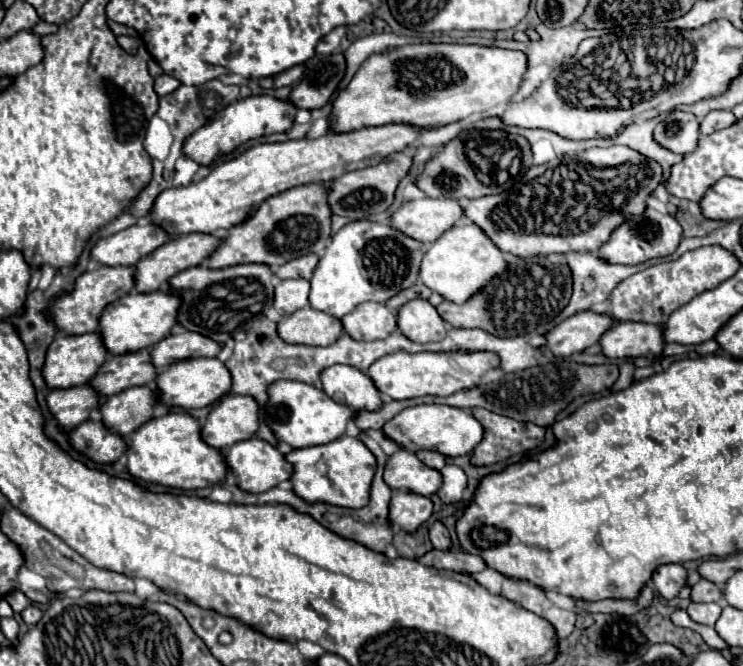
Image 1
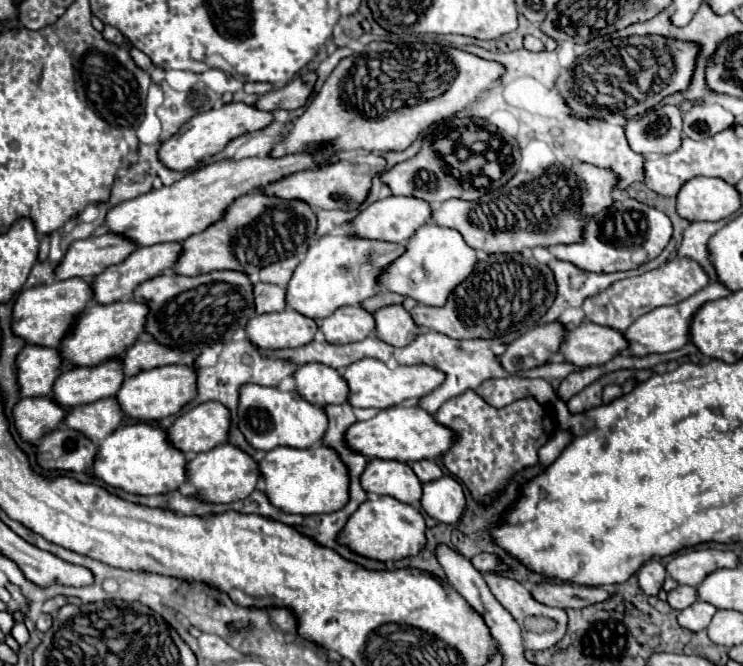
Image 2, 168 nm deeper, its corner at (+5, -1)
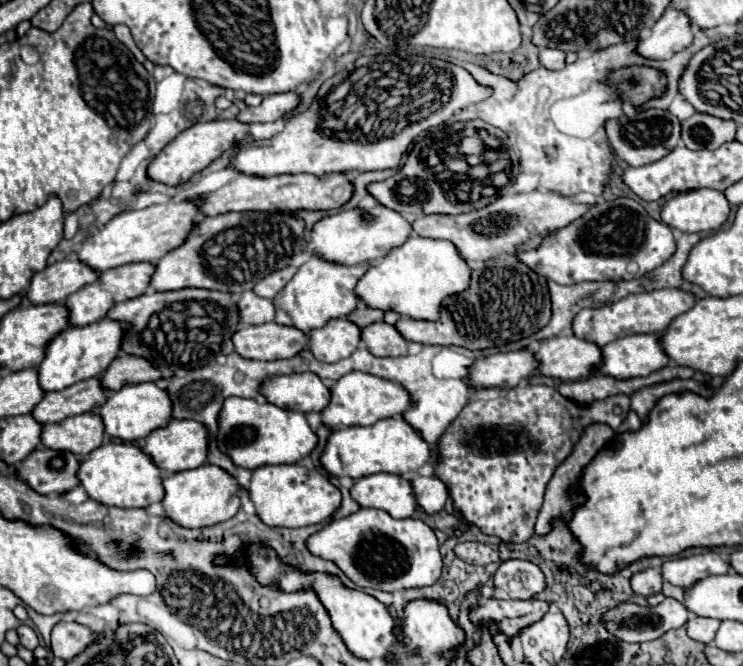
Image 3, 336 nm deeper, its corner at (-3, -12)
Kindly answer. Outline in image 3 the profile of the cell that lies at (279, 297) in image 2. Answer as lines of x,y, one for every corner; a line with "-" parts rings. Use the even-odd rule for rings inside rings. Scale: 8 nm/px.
244,292
240,298
242,324
266,324
276,316
276,306
270,298
256,296
254,292

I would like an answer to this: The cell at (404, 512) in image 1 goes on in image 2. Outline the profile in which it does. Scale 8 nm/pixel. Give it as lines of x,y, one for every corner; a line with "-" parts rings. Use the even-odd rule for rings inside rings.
374,497
366,499
354,513
348,517
344,529
338,537
340,545
348,547
356,555
362,555
372,561
400,561
404,557
414,557
426,545
426,523
418,507
400,503
394,497

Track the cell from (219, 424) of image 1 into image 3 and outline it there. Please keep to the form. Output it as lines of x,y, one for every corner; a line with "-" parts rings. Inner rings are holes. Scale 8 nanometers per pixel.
170,420
166,428
158,428
144,442
142,448
148,456
152,456
154,464
166,474
194,470
208,462
208,430
204,424
196,420

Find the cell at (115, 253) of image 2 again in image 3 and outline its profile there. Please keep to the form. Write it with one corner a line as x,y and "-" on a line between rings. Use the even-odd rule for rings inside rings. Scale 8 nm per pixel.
66,258
38,272
26,292
32,304
62,304
80,288
96,282
100,272
88,268
78,258

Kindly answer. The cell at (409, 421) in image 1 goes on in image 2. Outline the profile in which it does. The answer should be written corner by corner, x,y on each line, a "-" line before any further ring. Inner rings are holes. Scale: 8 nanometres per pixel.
388,407
376,413
376,417
352,423
344,433
344,443
350,451
364,455
366,459
392,459
412,463
420,459
438,459
446,453
454,441
454,433
436,423
432,415
420,407

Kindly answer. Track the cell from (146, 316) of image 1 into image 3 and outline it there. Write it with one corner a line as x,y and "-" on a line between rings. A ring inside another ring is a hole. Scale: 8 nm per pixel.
104,318
88,326
68,326
48,344
48,352
42,364
38,366
40,386
46,392
54,392
54,390
64,390
76,382
100,376
122,350
122,338
128,330
130,330
128,322
118,322
110,318

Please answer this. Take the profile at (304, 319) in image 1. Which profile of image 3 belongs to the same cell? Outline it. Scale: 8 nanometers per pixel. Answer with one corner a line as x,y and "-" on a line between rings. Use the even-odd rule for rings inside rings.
276,322
240,328
232,340
236,352
250,360
294,358
310,344
310,336
306,332

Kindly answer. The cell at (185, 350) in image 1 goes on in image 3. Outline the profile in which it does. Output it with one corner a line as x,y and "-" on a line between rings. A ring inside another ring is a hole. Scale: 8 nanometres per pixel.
120,352
112,364
108,366
102,384
108,390
120,390
124,384
140,384
140,382
156,382
160,380
162,374
158,368
154,368
148,360
140,356
132,356
126,352

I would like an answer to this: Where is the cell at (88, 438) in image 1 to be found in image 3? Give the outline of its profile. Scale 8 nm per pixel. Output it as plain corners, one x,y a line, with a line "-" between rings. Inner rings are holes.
40,446
24,460
18,476
38,494
64,494
80,486
78,468
80,460
72,452

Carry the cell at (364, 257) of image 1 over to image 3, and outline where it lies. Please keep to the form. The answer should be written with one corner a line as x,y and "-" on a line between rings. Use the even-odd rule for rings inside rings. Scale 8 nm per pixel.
312,256
296,276
276,294
276,322
284,326
296,326
302,332
310,332
314,328
322,328
332,318
346,318
352,314
360,302
358,294
354,292
358,280
372,268
372,264
336,264
324,260
322,256

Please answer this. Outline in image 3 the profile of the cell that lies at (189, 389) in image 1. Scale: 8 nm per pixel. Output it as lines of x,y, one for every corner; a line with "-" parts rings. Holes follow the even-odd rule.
142,382
142,384
126,384
120,392
110,392
106,404
98,408
98,414
104,420
104,430
114,436
122,438
126,442
138,442
144,440
150,432
156,428
166,428
172,420
172,398
170,392
156,386
154,382

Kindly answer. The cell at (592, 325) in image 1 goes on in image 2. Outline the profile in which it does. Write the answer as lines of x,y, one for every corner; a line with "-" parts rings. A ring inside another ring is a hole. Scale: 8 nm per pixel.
548,323
530,329
516,341
506,345
506,351
498,357
500,365
508,373
532,369
544,365
550,355
558,353
560,341
564,337
564,325

